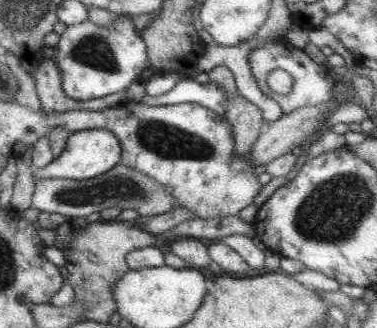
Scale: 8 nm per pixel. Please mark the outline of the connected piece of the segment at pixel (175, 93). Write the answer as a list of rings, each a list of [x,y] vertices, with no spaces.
[[[191,78],[179,79],[167,93],[157,97],[145,94],[141,97],[140,102],[144,105],[165,105],[166,103],[175,105],[183,102],[197,102],[197,104],[213,110],[217,118],[225,117],[228,104],[225,99],[225,91],[219,85],[210,81],[198,83]]]

